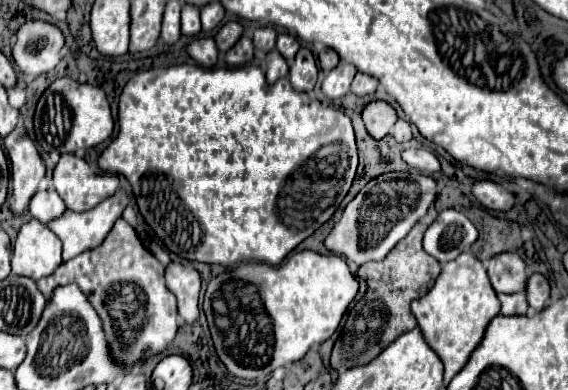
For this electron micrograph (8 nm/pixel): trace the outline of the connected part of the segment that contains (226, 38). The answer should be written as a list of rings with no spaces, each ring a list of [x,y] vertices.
[[[228,21],[220,27],[220,31],[214,35],[216,47],[220,51],[220,57],[242,37],[242,25],[238,21]]]

